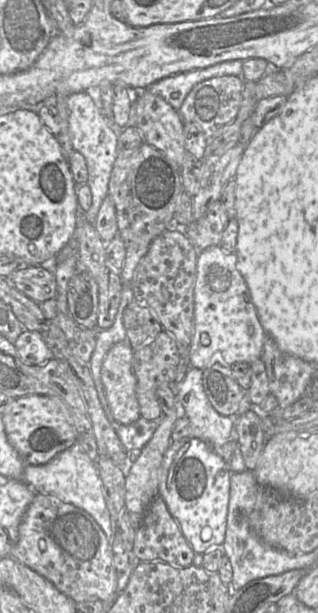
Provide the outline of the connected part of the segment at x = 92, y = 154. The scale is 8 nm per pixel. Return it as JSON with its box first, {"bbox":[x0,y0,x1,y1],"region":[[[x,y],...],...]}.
{"bbox":[67,91,118,225],"region":[[[86,91],[69,95],[67,97],[67,107],[72,147],[84,156],[87,163],[88,180],[86,183],[91,190],[92,205],[88,212],[85,213],[85,216],[94,225],[100,206],[108,195],[111,171],[118,156],[118,134],[106,123],[91,96]]]}

